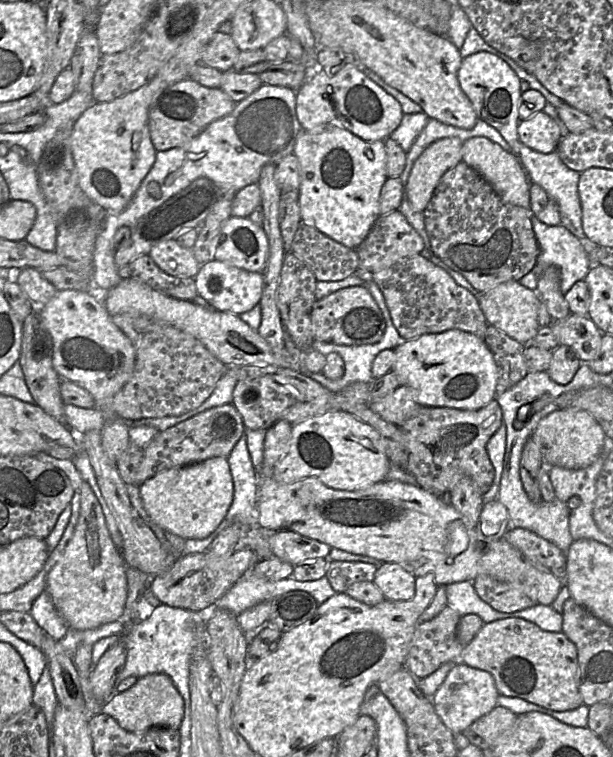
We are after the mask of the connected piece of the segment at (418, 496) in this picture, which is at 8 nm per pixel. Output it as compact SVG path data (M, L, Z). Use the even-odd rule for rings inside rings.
M280 419L273 425L271 425L269 428L267 428L266 431L264 440L264 459L262 466L260 467L259 470L258 505L257 505L257 525L259 527L271 531L279 530L293 531L302 536L325 543L329 545L331 548L340 549L352 554L368 556L380 561L381 563L382 562L397 563L411 571L416 578L432 574L433 580L435 581L437 586L449 585L452 583L458 583L462 581L472 582L479 575L488 575L495 580L504 582L509 586L512 586L513 588L519 590L520 592L528 596L530 599L535 601L536 604L551 605L553 601L556 599L562 587L562 584L556 577L549 573L542 572L536 569L531 564L529 564L523 558L521 553L516 548L514 548L504 537L496 541L483 541L479 539L477 536L477 526L476 529L467 528L462 521L461 514L447 500L444 500L441 495L438 495L432 491L428 491L420 486L415 486L397 480L384 480L382 482L371 485L367 488L353 491L337 490L330 488L315 477L304 478L302 480L289 484L279 483L275 481L275 479L273 478L274 468L288 448L291 439L291 430L292 424L289 423L287 420Z

